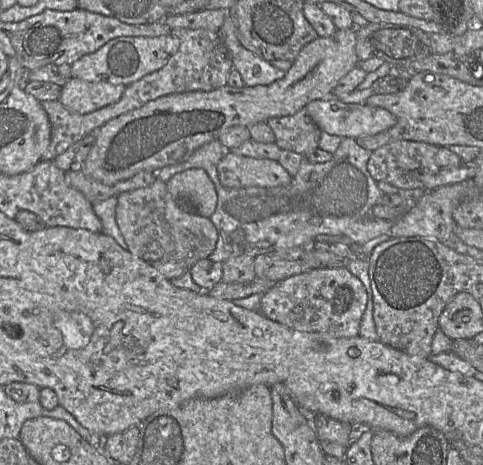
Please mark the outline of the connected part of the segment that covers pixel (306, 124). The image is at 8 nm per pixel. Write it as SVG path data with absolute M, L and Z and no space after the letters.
M305 107L290 116L270 118L267 124L275 134L275 143L281 149L305 156L319 148L322 131Z

